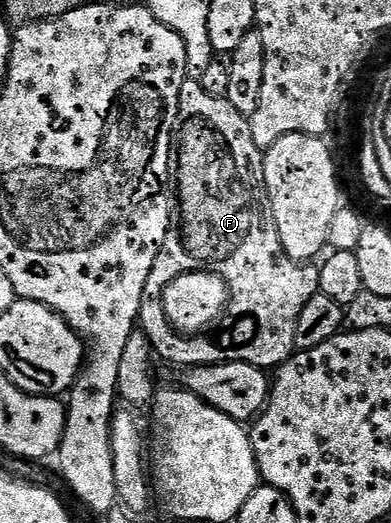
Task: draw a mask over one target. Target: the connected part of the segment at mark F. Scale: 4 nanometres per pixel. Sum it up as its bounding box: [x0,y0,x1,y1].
[140,78,319,369]

